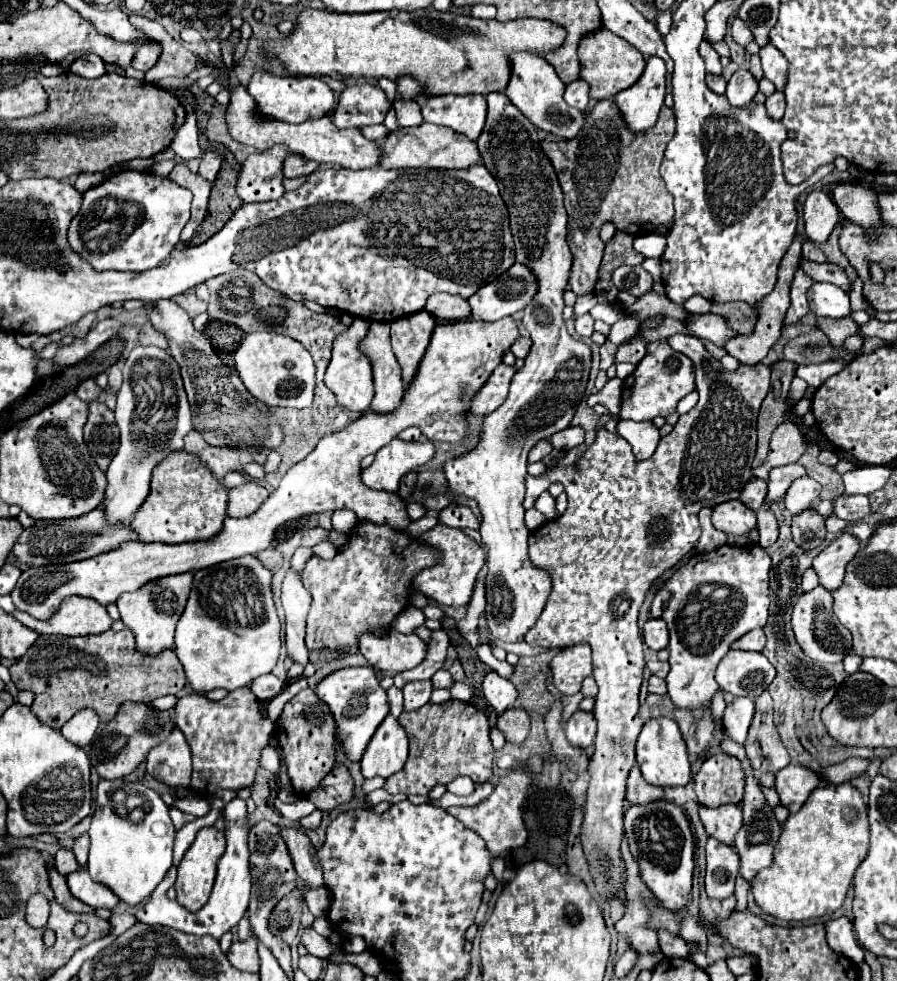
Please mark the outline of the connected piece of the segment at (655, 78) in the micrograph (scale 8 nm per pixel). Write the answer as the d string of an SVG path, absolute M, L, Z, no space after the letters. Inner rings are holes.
M649 56L641 78L615 96L617 106L625 116L625 122L635 132L641 132L643 128L649 128L657 122L657 116L663 108L665 78L665 60L659 56Z

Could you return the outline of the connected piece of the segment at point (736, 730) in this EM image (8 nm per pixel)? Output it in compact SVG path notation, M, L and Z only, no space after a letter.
M735 698L735 702L727 706L723 716L725 736L737 744L743 744L747 738L747 730L753 720L753 714L755 714L755 704L751 698Z

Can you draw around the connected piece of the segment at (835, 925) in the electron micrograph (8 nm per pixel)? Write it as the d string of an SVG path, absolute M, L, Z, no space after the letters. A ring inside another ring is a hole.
M835 918L823 924L825 926L825 936L827 936L827 944L831 946L833 952L839 952L841 956L853 960L855 964L859 964L863 960L863 952L857 946L857 940L853 936L853 926L849 922L849 918Z

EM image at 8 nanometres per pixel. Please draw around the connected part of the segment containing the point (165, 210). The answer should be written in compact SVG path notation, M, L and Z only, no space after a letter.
M121 170L83 194L81 210L77 212L69 228L69 244L75 252L85 256L85 260L89 260L95 270L143 272L155 268L171 254L171 250L179 242L179 234L189 220L191 198L193 194L187 188L177 186L169 178L161 178L151 172Z

